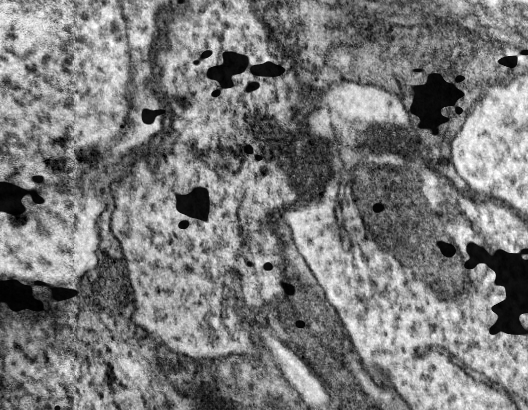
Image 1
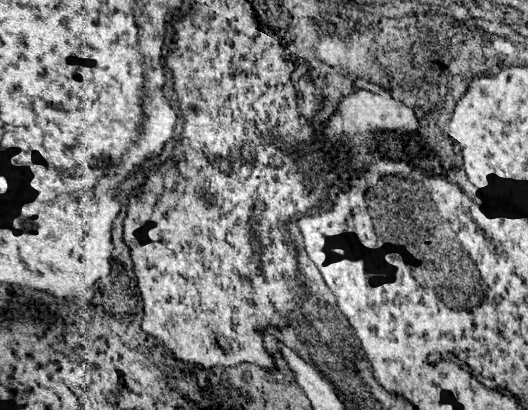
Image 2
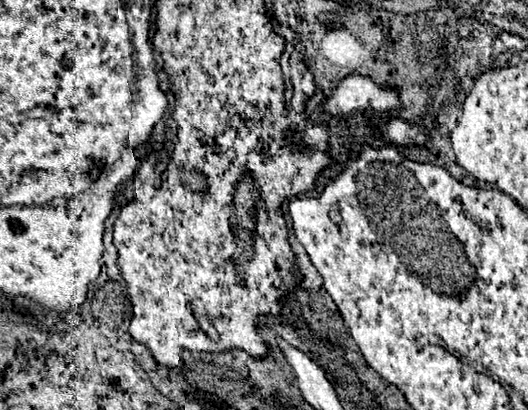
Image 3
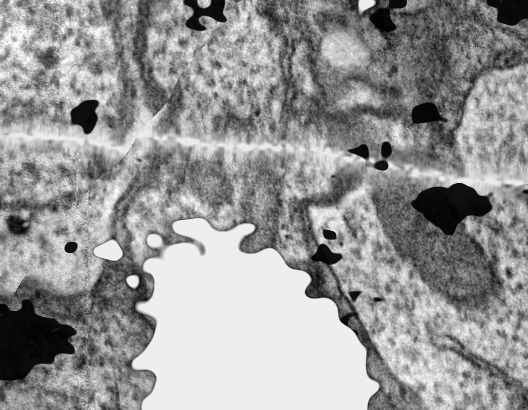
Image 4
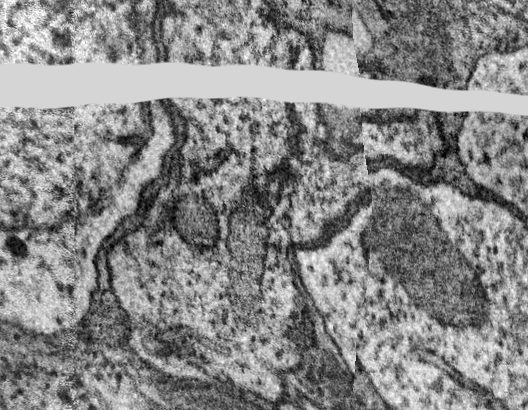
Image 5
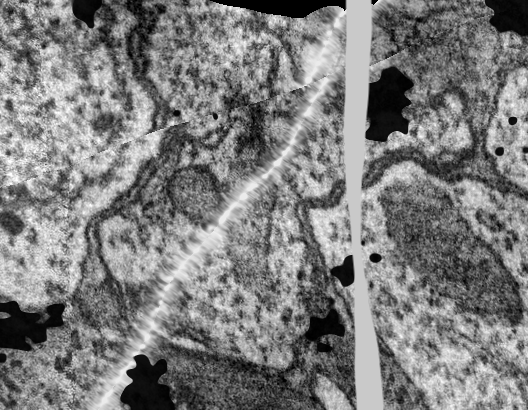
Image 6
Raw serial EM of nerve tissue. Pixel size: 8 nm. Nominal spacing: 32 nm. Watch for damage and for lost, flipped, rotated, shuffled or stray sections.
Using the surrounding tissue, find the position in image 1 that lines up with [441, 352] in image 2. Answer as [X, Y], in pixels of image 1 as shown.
[430, 345]

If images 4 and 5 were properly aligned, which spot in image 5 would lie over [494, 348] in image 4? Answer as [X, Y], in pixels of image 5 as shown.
[479, 366]

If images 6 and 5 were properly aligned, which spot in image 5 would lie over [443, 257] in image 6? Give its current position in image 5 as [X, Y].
[422, 271]

